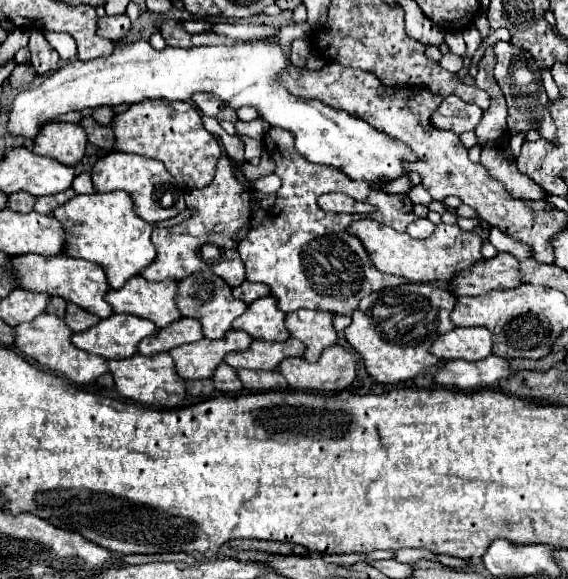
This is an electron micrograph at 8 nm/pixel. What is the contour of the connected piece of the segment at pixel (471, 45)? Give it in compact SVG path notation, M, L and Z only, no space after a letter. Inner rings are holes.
M474 26L464 28L464 32L462 32L462 34L464 34L464 40L466 40L466 56L462 58L464 63L463 68L457 73L458 79L461 83L468 75L470 64L472 64L472 56L474 56L474 52L478 50L478 46L480 46L480 42L482 42L480 32L478 32Z

